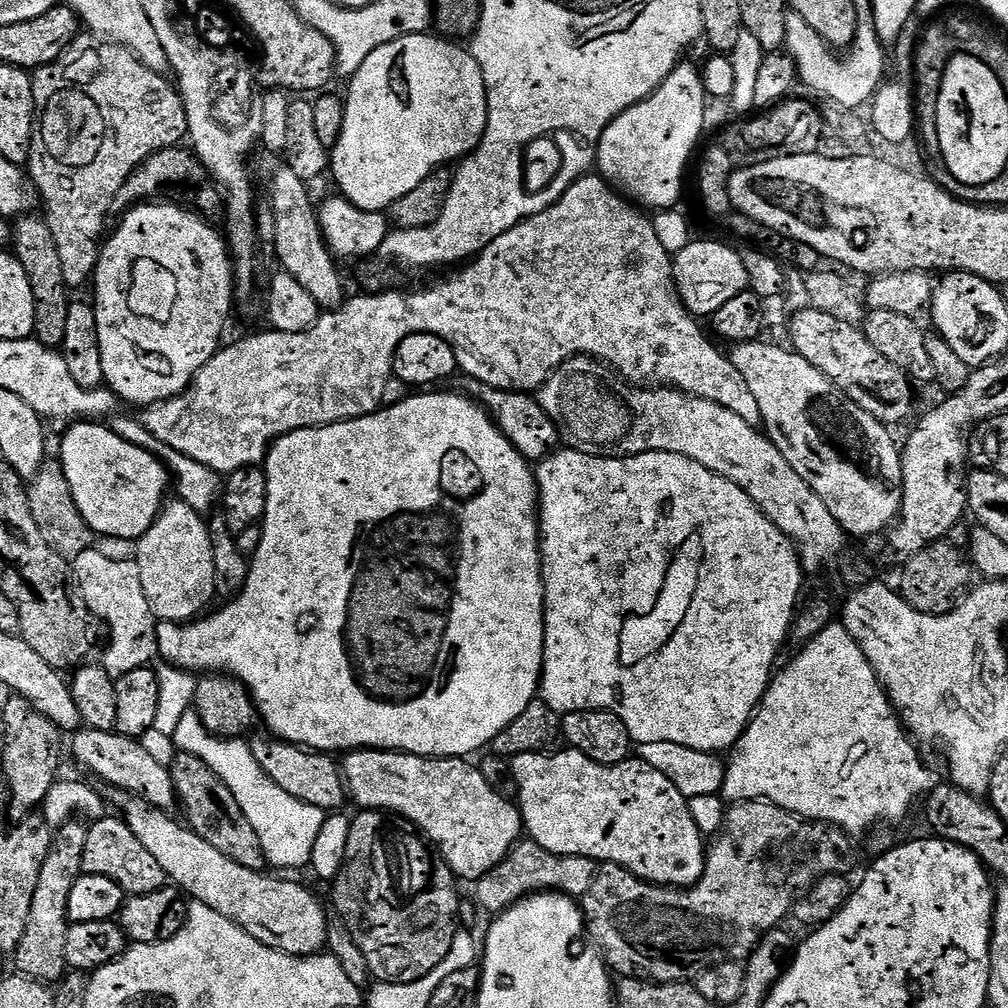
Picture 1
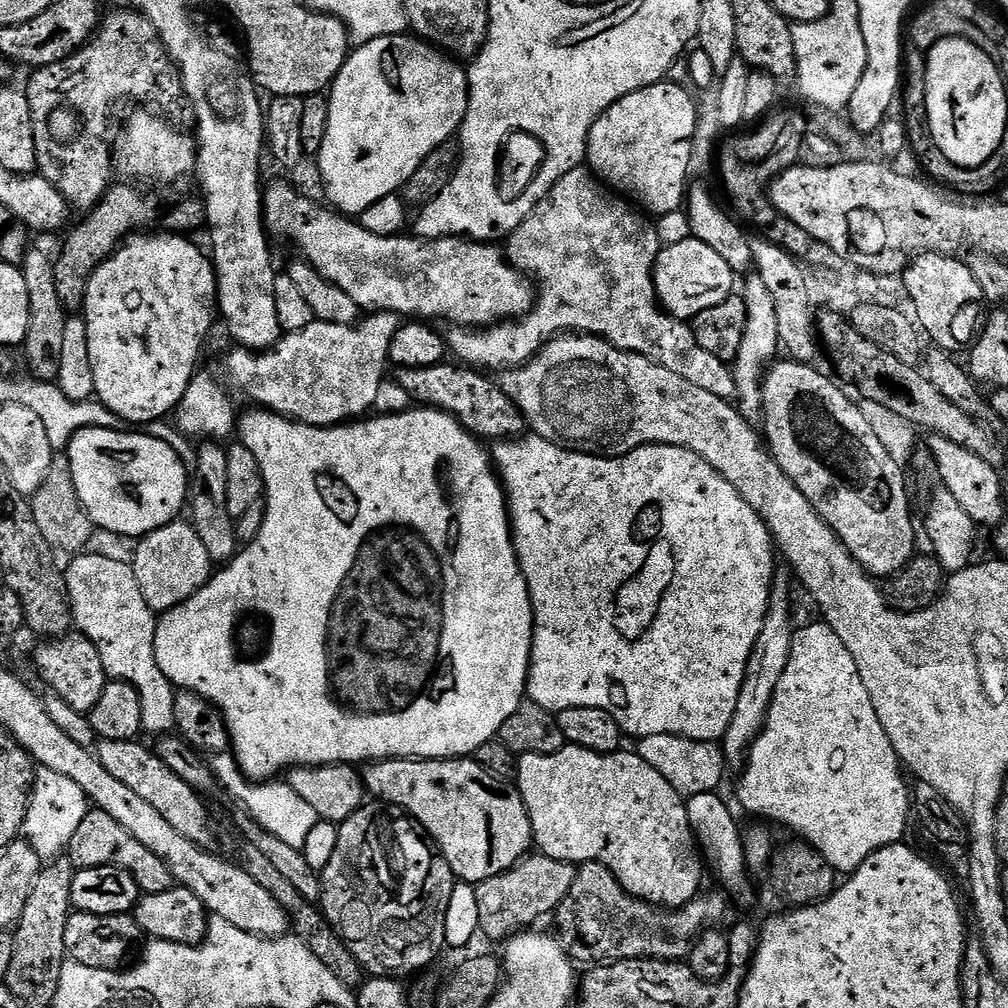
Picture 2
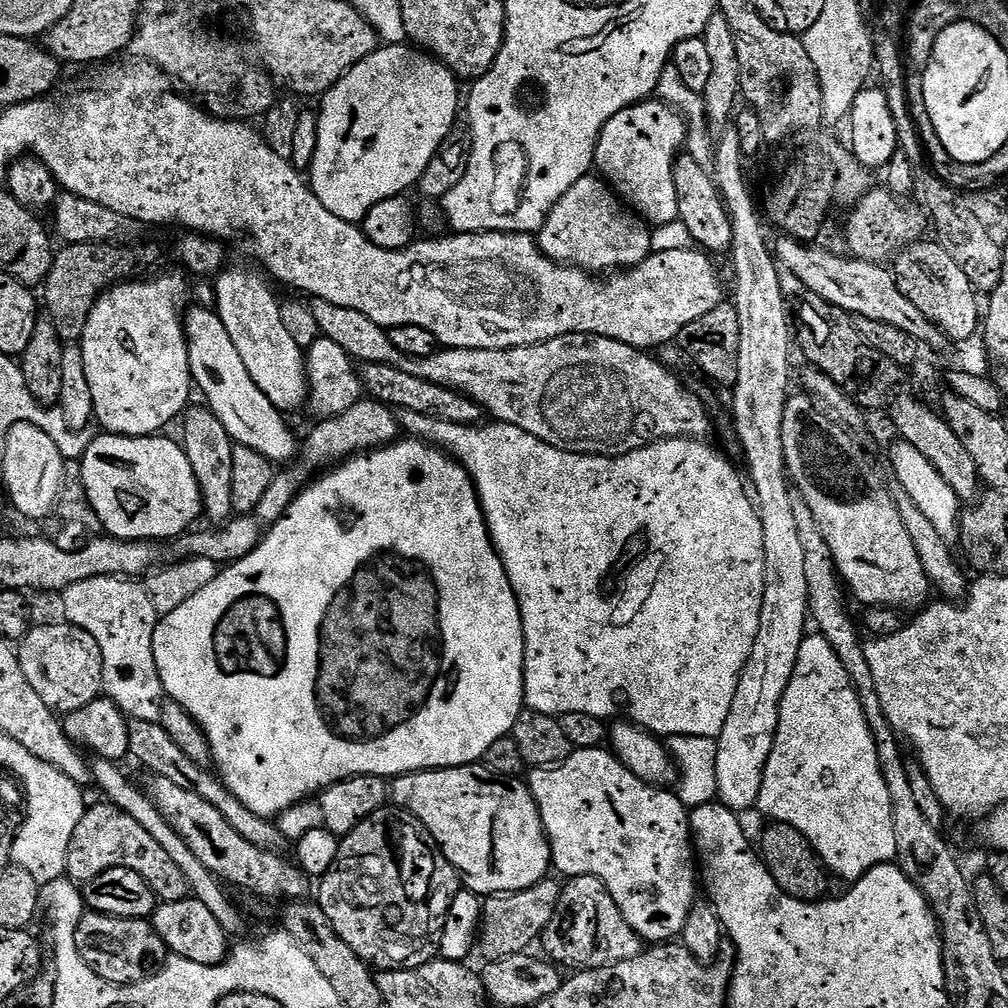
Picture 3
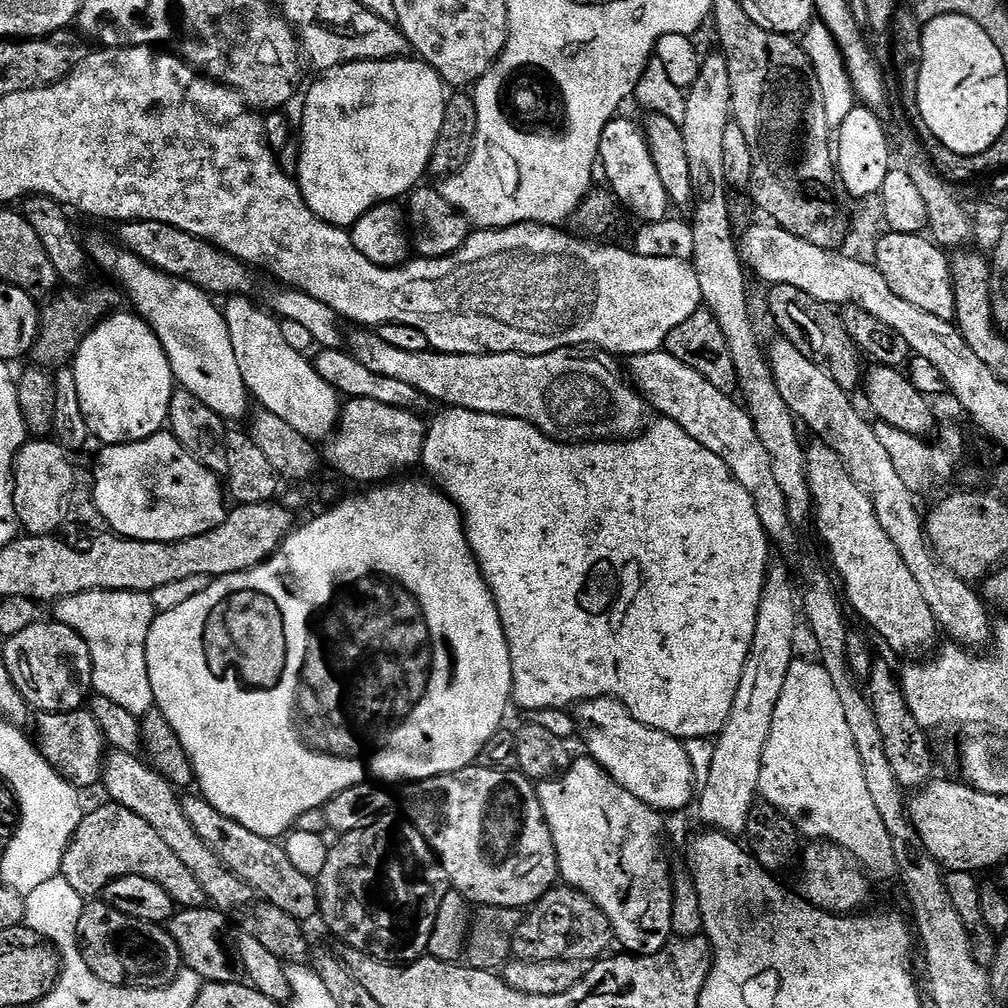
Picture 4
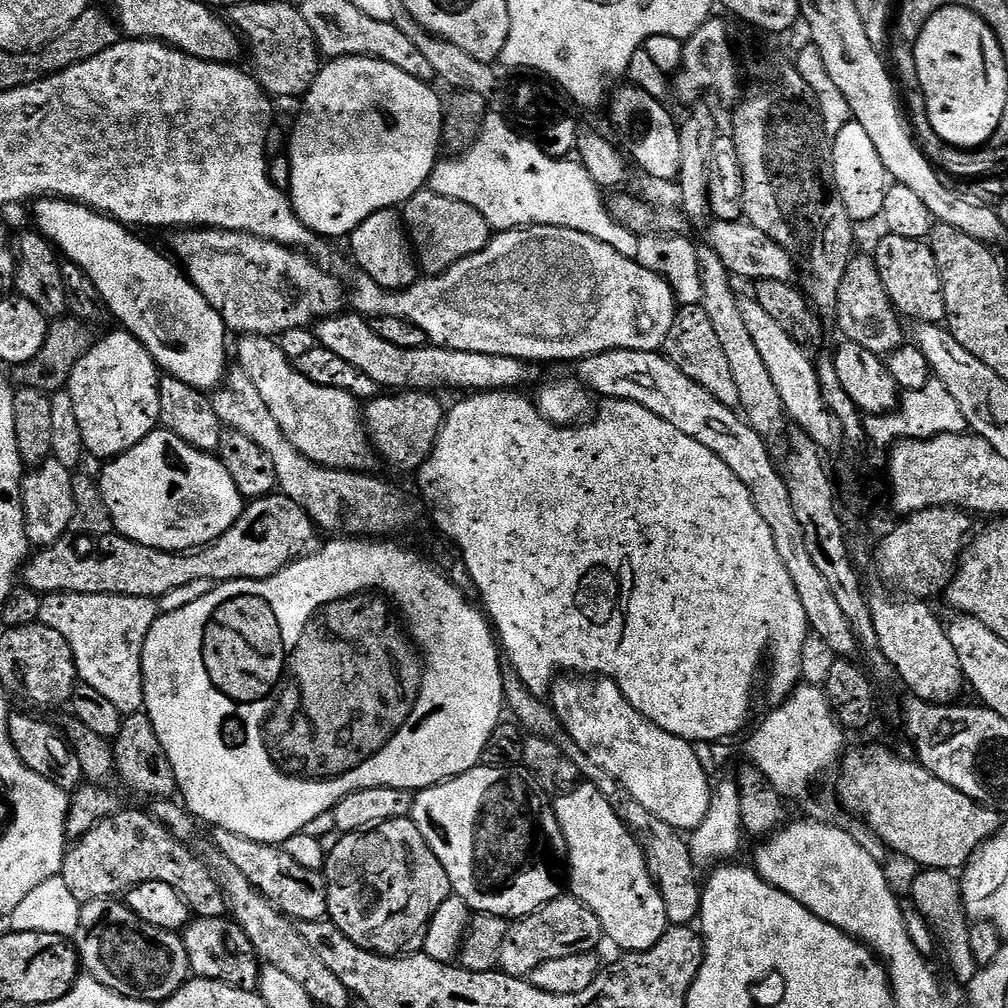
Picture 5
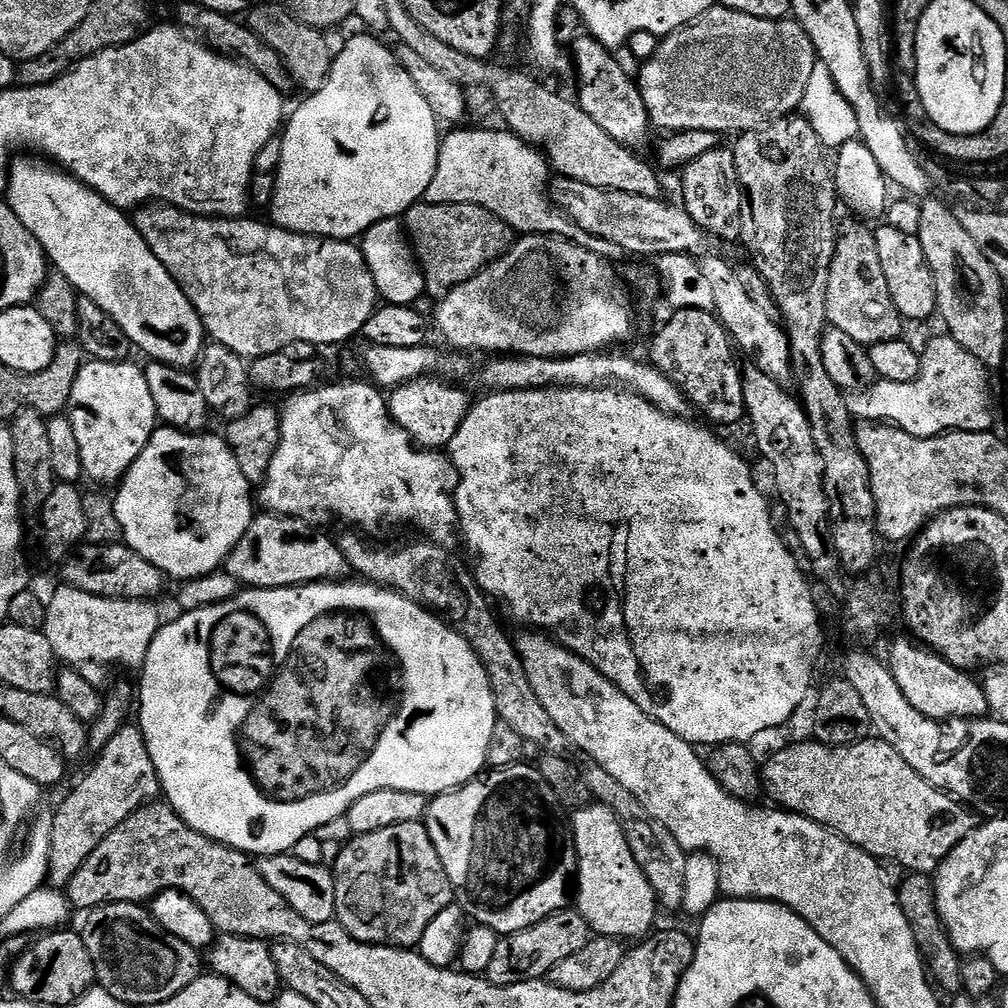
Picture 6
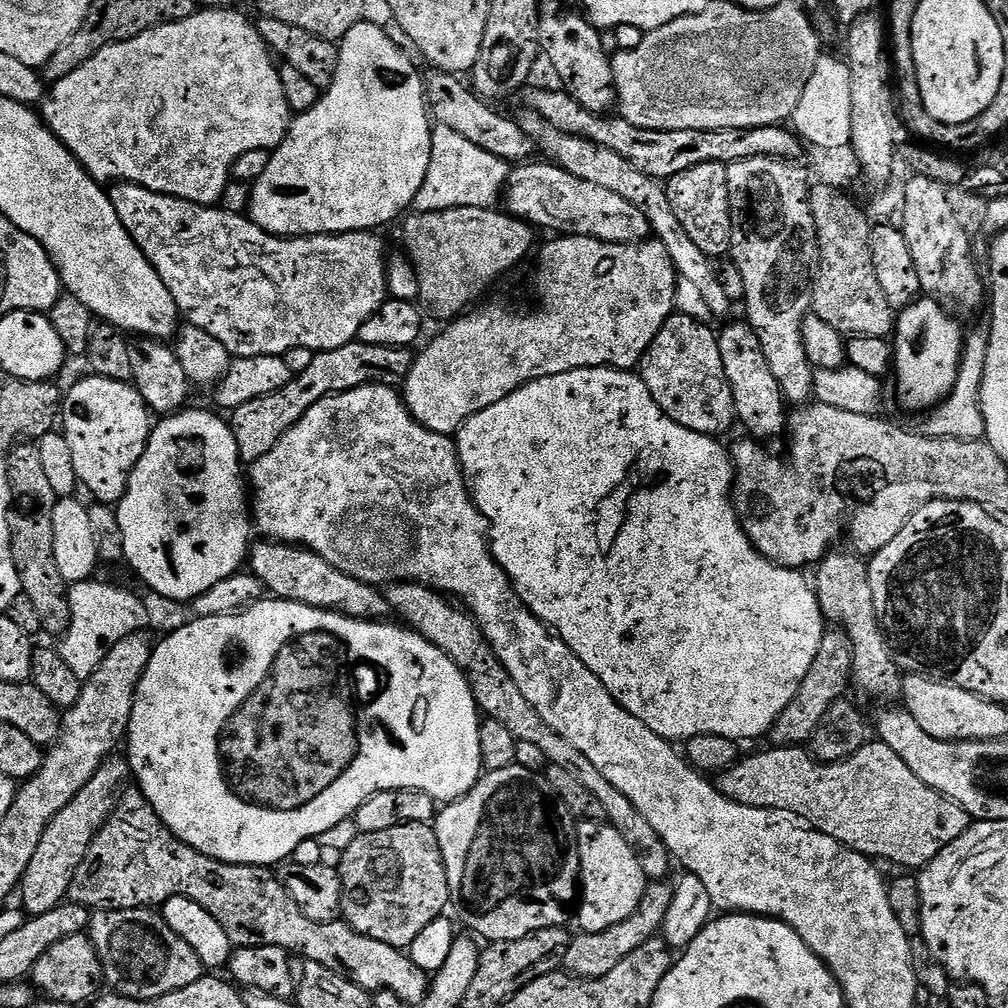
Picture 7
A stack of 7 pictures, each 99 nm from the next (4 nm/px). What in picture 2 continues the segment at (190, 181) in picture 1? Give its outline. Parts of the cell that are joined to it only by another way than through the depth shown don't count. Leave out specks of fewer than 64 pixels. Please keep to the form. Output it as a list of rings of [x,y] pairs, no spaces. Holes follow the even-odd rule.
[[[116,182],[109,187],[100,199],[99,204],[87,213],[88,221],[69,238],[60,257],[55,257],[56,285],[58,286],[58,298],[62,306],[69,313],[76,314],[84,307],[86,290],[92,275],[100,264],[105,264],[118,248],[129,239],[128,232],[139,233],[148,230],[151,224],[161,220],[167,231],[172,234],[192,234],[206,224],[206,208],[199,199],[196,200],[168,200],[164,209],[160,212],[160,200],[152,192],[143,192],[140,186],[125,186]],[[128,187],[128,188],[123,188]],[[200,203],[200,204],[199,204]],[[142,228],[142,229],[139,229]]]

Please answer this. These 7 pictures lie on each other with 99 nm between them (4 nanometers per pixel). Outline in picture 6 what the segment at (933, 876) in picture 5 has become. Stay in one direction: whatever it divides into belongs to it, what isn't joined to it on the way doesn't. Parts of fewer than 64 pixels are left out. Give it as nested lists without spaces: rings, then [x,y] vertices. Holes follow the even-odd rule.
[[[914,872],[905,877],[905,880],[898,884],[902,914],[906,914],[906,922],[910,922],[910,930],[914,930],[918,950],[926,961],[931,979],[941,993],[949,992],[948,996],[952,998],[961,995],[964,992],[962,980],[964,960],[961,953],[957,952],[950,942],[944,924],[940,921],[940,915],[936,909],[936,885],[933,877],[923,872]]]

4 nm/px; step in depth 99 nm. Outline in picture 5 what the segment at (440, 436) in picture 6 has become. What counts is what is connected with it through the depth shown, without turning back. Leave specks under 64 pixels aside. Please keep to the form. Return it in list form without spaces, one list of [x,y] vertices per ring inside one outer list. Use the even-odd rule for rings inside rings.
[[[404,390],[399,394],[381,394],[367,401],[362,419],[367,427],[375,451],[392,468],[415,473],[434,450],[434,442],[444,424],[445,405],[435,400],[428,390]]]

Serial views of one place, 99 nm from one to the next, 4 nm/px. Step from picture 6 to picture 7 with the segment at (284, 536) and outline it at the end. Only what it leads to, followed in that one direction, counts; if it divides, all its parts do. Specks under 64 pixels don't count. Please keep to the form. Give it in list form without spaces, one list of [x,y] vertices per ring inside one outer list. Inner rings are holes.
[[[260,542],[251,549],[250,571],[260,579],[261,585],[268,588],[273,597],[293,600],[306,606],[326,608],[352,616],[356,620],[383,621],[389,615],[388,597],[379,587],[358,582],[342,570],[338,570],[310,549],[295,544]],[[257,547],[257,548],[256,548]],[[252,564],[252,565],[251,565]]]

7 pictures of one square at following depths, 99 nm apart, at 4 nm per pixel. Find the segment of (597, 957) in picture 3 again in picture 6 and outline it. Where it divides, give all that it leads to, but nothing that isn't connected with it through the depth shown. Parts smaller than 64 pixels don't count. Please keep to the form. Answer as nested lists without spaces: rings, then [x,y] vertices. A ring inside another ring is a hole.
[[[569,906],[546,917],[542,922],[509,936],[500,936],[498,950],[490,958],[486,978],[492,984],[517,984],[527,980],[543,980],[562,958],[582,950],[590,938],[586,918],[575,907]]]

